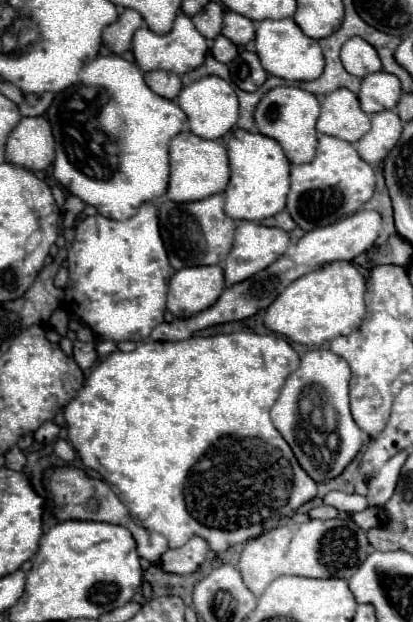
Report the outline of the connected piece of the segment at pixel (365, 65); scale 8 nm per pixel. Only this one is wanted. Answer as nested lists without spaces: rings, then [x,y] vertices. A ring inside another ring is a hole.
[[[351,37],[343,45],[341,61],[343,61],[345,69],[357,77],[365,77],[369,73],[377,73],[383,69],[375,47],[361,37]]]

